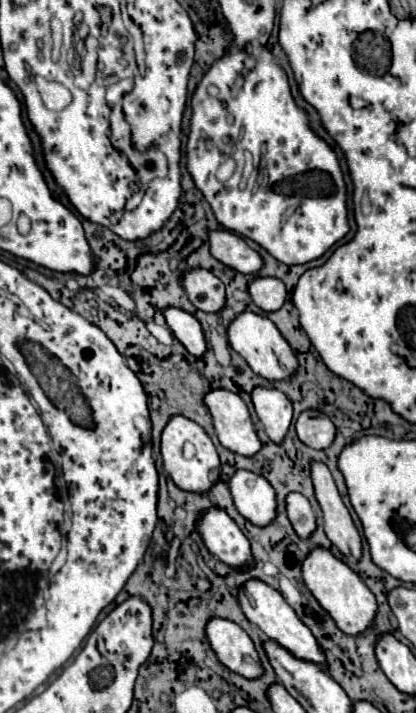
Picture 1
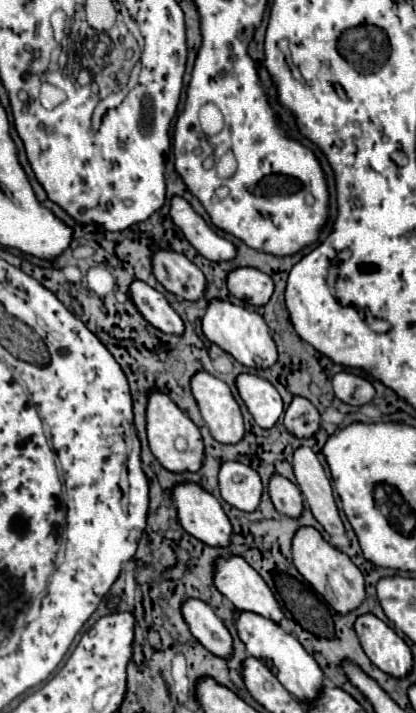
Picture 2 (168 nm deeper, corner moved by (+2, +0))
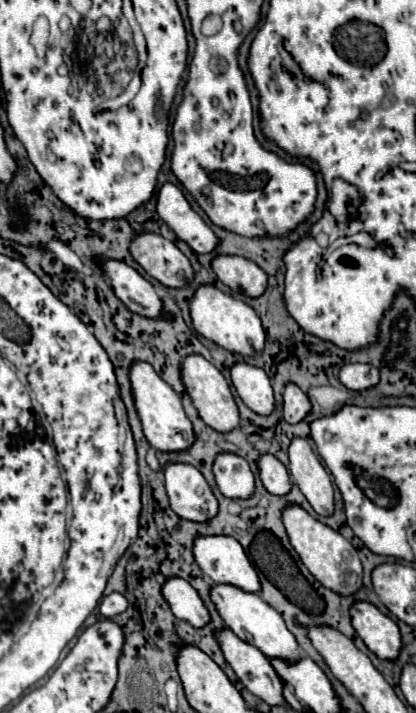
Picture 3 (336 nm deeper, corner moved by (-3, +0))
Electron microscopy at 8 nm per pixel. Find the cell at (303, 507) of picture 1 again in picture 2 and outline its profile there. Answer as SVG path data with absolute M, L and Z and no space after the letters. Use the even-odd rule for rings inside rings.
M273 474L269 478L269 496L271 496L271 502L277 508L277 512L281 512L285 516L297 518L303 510L303 498L301 498L299 488L281 474Z

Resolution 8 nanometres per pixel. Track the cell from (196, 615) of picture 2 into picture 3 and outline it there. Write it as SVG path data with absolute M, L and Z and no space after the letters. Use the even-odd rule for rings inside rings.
M170 578L164 584L162 594L164 594L166 602L170 604L170 610L174 612L174 616L178 620L192 624L194 628L204 628L210 622L208 608L200 600L198 592L186 580Z

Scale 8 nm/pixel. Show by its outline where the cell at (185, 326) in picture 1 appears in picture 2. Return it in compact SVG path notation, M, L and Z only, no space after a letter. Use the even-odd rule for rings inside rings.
M133 280L129 284L129 296L133 306L137 308L137 312L157 330L165 332L165 334L183 334L185 326L183 320L179 318L179 314L169 306L169 302L165 300L165 296L161 292L157 292L155 288L151 288L149 284L141 282L141 280Z

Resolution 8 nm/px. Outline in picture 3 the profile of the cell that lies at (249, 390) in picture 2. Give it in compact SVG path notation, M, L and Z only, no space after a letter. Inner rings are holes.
M236 364L230 370L232 384L242 402L256 414L268 416L274 412L274 390L268 374L262 368L250 364Z

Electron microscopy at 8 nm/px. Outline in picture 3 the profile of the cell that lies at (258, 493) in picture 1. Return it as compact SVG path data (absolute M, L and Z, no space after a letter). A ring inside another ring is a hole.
M218 454L212 470L218 490L226 498L248 500L254 494L254 474L244 458L236 454Z

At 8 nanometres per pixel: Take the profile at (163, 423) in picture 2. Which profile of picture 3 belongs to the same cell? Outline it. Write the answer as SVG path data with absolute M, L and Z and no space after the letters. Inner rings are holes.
M146 362L132 366L130 382L132 382L136 410L138 410L142 426L144 426L144 436L150 442L150 446L160 452L186 452L194 444L196 434L194 434L192 422L184 414L180 396Z

